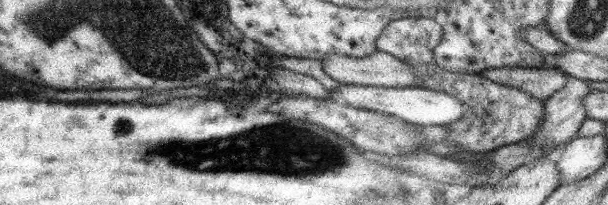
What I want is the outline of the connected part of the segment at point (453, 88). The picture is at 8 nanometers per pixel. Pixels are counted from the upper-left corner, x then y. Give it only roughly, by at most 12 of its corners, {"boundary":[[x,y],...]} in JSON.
{"boundary":[[400,18],[378,37],[420,74],[414,86],[468,106],[446,125],[470,153],[518,143],[544,121],[544,100],[436,62],[444,30]]}

